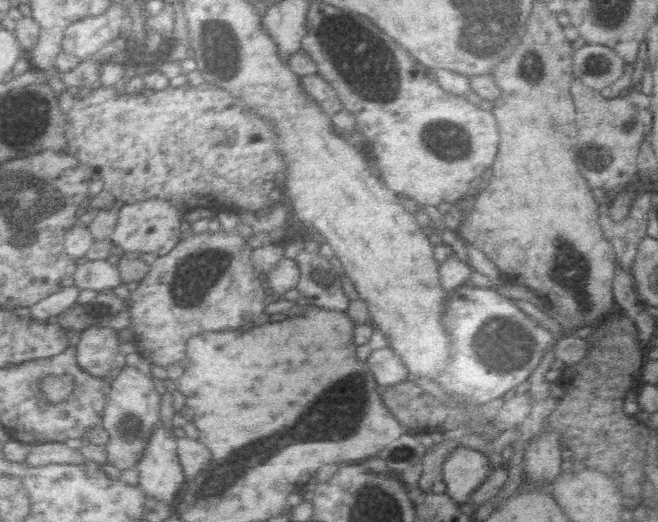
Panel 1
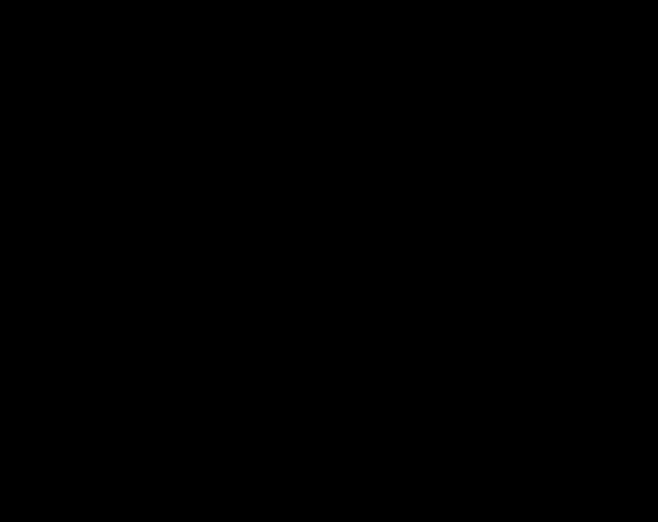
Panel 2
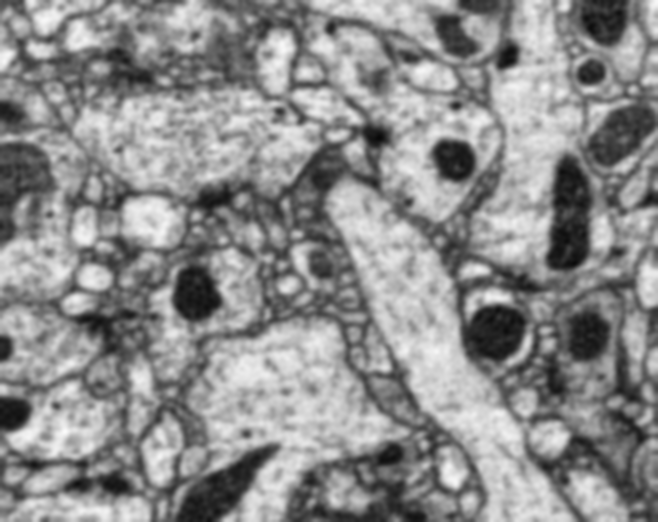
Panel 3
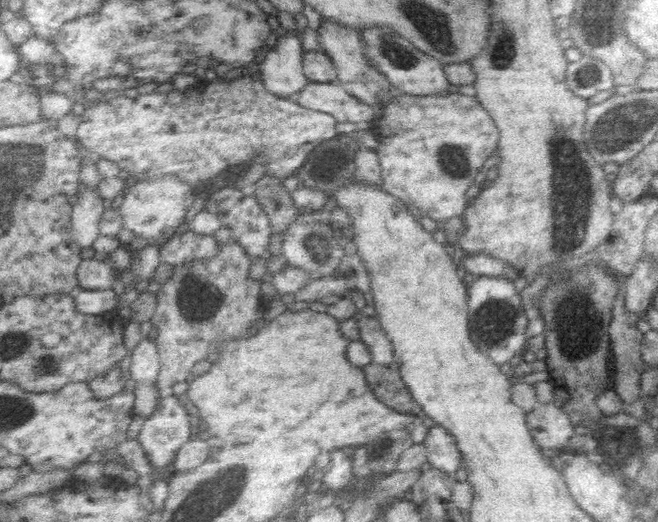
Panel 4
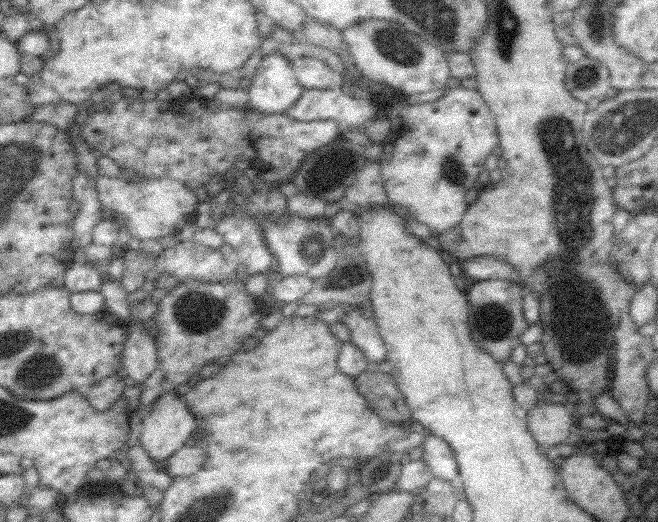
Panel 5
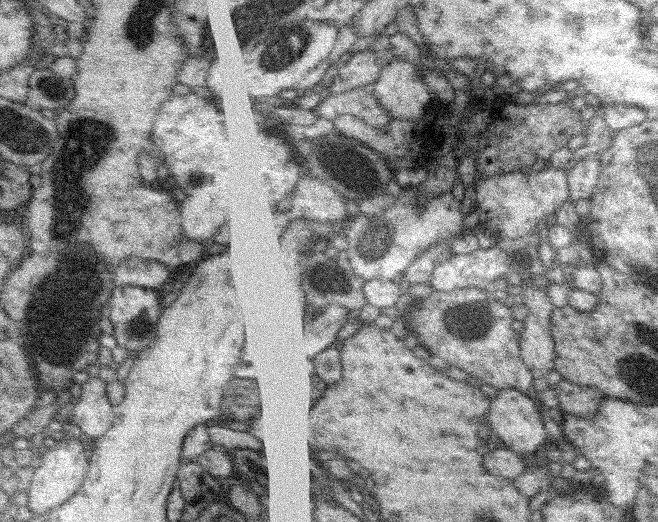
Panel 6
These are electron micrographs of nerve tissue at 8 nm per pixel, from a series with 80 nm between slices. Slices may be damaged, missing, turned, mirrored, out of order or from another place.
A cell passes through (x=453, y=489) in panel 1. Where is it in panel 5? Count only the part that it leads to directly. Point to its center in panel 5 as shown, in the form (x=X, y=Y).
(x=439, y=455)

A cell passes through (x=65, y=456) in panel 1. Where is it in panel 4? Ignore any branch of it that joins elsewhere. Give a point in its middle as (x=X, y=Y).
(x=36, y=482)

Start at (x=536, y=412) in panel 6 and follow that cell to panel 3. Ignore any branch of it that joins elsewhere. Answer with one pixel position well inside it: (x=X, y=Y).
(x=159, y=451)

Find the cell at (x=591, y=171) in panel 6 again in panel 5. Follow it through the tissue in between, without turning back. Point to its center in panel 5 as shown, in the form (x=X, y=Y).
(x=90, y=214)

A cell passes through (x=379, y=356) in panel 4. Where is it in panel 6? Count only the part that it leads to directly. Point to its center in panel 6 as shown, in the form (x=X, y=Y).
(x=319, y=335)

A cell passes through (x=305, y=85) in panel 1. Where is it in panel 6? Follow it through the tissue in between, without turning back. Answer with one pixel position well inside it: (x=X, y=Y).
(x=361, y=103)

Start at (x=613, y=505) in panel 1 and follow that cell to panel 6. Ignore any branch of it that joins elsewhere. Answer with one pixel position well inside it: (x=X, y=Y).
(x=64, y=467)

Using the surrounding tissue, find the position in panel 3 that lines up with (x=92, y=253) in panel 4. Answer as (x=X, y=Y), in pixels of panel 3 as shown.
(x=88, y=256)

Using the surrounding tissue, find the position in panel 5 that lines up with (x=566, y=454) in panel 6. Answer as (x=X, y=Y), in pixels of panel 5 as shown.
(x=122, y=455)

